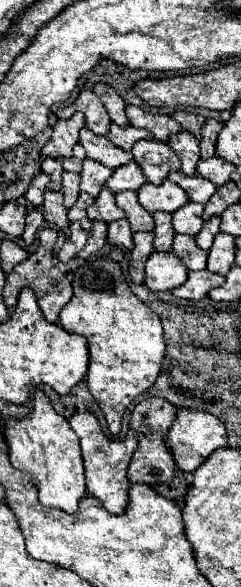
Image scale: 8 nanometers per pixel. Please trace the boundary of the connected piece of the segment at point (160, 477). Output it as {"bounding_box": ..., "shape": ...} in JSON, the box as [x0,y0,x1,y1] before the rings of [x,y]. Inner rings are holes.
{"bounding_box":[127,397,177,487],"shape":[[[147,397],[133,409],[129,423],[139,435],[139,447],[133,453],[133,459],[131,459],[131,465],[127,471],[127,477],[131,483],[143,483],[143,485],[147,483],[149,487],[157,487],[157,485],[165,485],[173,479],[177,465],[175,465],[173,453],[167,445],[167,433],[173,427],[175,417],[177,417],[177,407],[159,397]]]}

